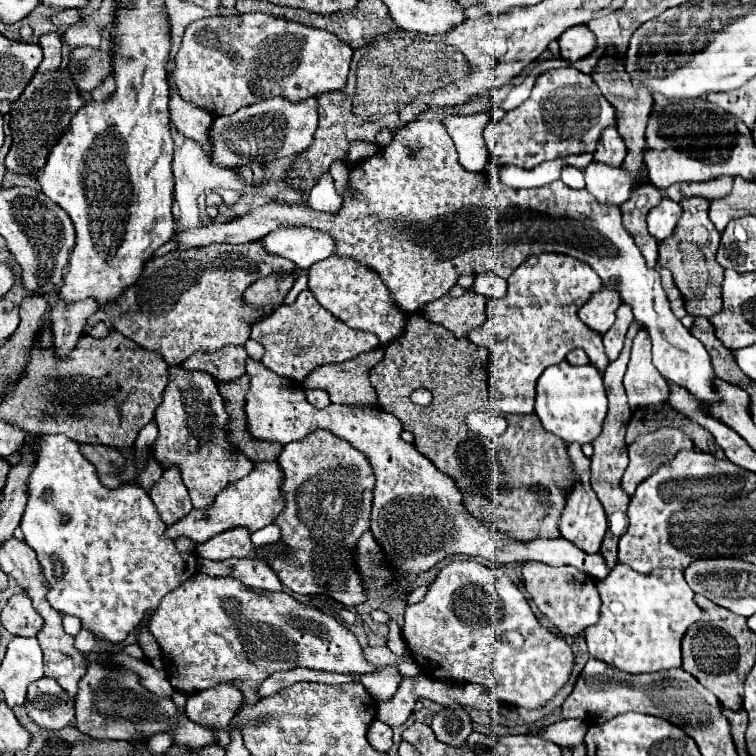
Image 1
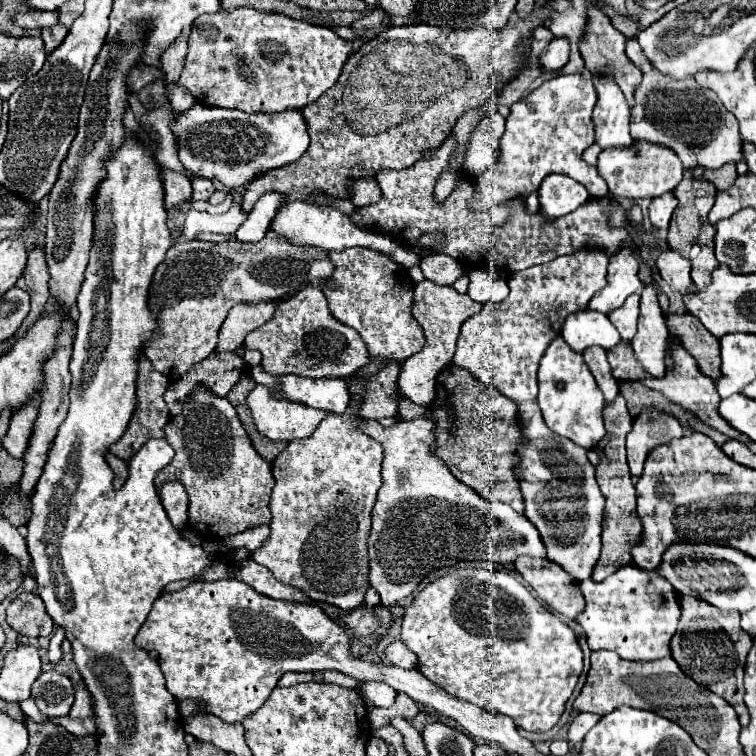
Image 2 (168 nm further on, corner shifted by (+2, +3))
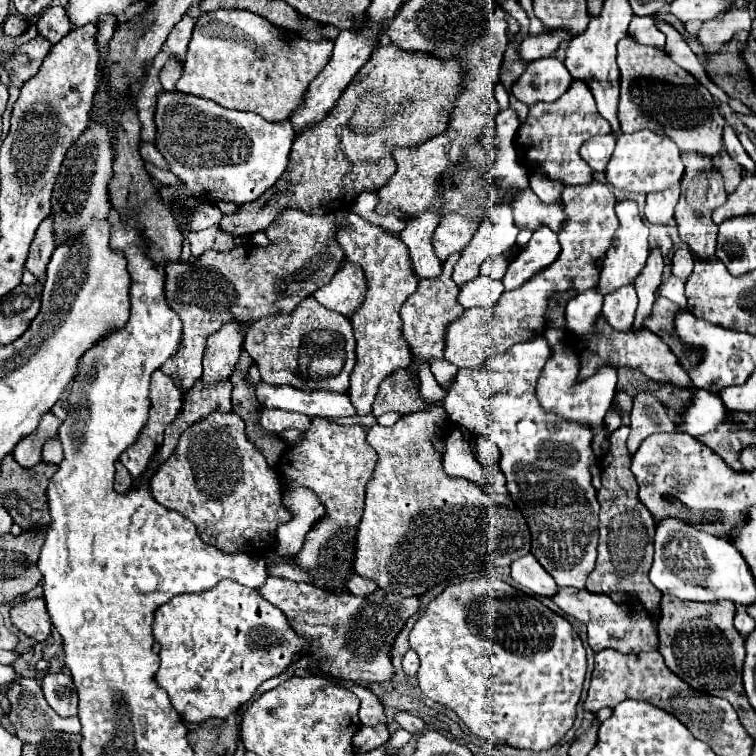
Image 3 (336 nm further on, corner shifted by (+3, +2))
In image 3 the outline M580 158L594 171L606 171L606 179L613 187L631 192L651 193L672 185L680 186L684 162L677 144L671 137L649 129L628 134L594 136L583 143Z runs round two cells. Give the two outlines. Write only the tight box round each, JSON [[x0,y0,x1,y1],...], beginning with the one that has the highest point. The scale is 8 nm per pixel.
[[606,129,684,193],[580,134,618,171]]

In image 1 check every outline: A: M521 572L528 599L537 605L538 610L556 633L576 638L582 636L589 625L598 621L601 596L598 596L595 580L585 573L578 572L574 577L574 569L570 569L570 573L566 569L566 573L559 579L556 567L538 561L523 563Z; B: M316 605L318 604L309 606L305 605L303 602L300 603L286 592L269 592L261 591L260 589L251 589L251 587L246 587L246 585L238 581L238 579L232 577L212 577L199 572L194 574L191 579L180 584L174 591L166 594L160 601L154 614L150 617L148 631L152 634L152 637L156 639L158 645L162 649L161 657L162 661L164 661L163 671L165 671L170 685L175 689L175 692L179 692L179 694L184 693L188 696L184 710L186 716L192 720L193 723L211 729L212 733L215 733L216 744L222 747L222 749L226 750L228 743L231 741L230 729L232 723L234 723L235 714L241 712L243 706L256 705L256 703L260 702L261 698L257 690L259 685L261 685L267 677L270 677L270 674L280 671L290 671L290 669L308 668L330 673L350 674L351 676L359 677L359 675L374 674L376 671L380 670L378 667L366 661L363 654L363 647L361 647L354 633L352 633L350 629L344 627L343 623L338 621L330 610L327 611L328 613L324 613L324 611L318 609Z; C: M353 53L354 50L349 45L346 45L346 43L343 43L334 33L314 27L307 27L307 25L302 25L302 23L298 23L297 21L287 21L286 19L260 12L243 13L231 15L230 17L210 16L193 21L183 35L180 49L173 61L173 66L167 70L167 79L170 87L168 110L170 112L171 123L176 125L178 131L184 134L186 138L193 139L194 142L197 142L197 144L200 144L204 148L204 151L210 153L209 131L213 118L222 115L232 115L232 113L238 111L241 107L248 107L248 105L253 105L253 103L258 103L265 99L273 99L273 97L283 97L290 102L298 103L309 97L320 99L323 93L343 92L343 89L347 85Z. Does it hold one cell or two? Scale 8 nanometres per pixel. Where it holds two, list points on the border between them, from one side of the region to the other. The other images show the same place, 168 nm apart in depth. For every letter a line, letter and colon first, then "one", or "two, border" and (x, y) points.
A: one
B: two, border (187, 695), (221, 682), (229, 681), (241, 693), (241, 704), (236, 709), (237, 711)
C: two, border (171, 68), (170, 75), (176, 85), (178, 95), (183, 100), (203, 108), (212, 118)

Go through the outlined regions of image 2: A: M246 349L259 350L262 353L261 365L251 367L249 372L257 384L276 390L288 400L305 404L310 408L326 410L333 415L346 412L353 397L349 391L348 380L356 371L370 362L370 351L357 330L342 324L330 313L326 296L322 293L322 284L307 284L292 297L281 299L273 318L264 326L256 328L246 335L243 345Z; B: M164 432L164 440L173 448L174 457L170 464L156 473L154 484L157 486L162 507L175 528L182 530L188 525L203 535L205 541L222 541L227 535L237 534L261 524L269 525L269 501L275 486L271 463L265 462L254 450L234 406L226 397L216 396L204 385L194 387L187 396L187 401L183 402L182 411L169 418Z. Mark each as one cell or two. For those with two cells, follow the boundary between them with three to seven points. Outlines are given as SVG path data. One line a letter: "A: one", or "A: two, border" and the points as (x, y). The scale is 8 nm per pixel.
A: two, border (260, 365), (269, 373), (277, 376), (292, 373), (304, 377), (338, 377), (347, 380)
B: two, border (157, 487), (171, 479), (176, 479), (184, 487), (188, 500), (188, 524)

